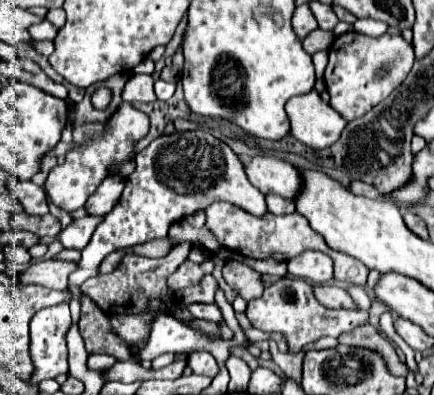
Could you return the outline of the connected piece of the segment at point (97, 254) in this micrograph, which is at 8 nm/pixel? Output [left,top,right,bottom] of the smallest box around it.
[69,129,267,287]

